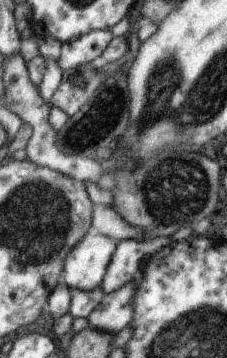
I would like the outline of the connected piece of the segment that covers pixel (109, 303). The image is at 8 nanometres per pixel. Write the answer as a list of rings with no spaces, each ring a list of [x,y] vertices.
[[[136,276],[129,284],[117,292],[104,296],[104,300],[87,318],[90,329],[110,335],[117,335],[133,318],[131,299],[141,276]]]

